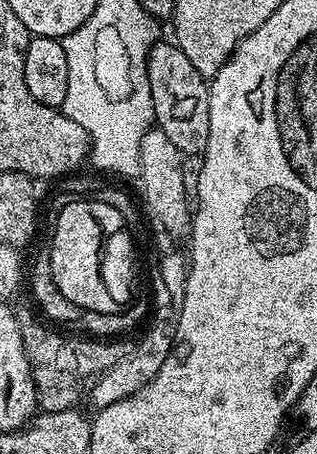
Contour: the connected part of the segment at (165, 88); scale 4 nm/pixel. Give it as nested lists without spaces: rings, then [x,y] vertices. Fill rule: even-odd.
[[[161,39],[149,49],[147,79],[151,83],[151,103],[156,128],[161,129],[163,135],[171,139],[171,143],[175,143],[182,155],[204,154],[207,139],[211,135],[209,87],[206,78],[201,77],[199,71],[195,71],[191,59],[183,55],[176,43]]]

